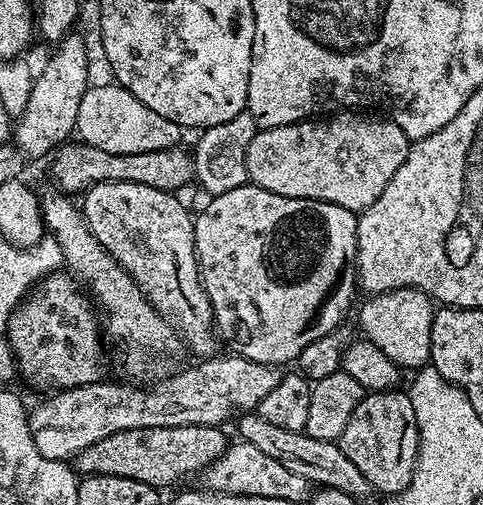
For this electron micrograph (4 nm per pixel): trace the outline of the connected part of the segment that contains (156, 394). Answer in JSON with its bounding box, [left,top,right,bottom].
[29,355,284,462]

